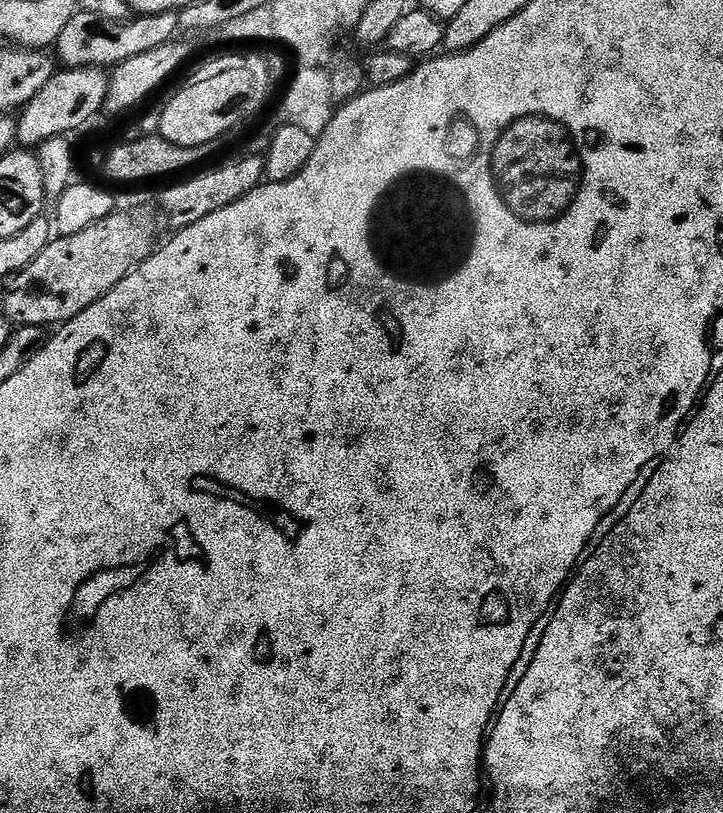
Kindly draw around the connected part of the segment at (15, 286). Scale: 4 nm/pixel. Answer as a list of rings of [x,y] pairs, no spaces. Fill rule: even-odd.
[[[117,210],[82,234],[56,236],[17,276],[3,285],[2,315],[12,326],[59,326],[98,302],[158,247],[156,224],[148,216]]]

